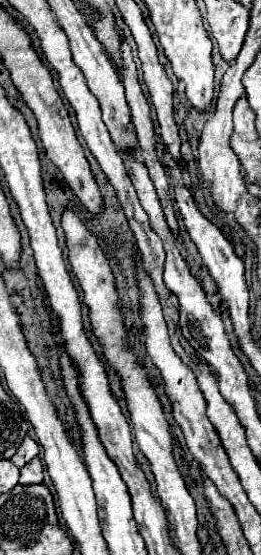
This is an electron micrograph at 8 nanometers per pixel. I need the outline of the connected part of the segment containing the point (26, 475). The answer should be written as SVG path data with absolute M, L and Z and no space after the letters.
M38 457L22 467L20 483L42 483L42 479L44 479L44 467Z

